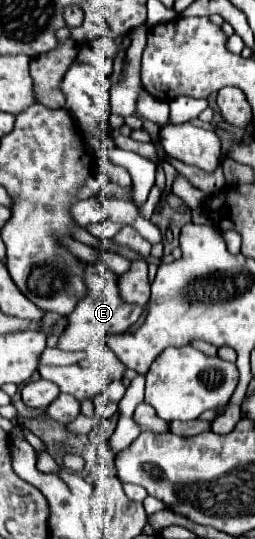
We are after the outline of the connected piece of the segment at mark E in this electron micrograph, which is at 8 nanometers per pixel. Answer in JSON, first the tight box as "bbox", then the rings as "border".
{"bbox":[58,262,142,350],"border":[[[106,262],[98,264],[86,264],[84,270],[84,282],[88,282],[88,294],[80,300],[80,304],[74,308],[74,312],[68,316],[68,328],[64,336],[60,336],[58,348],[62,350],[84,350],[90,340],[94,338],[106,338],[108,334],[120,334],[126,332],[132,324],[138,322],[142,314],[142,306],[124,304],[118,298],[118,286],[116,286],[116,274],[108,268]]]}

